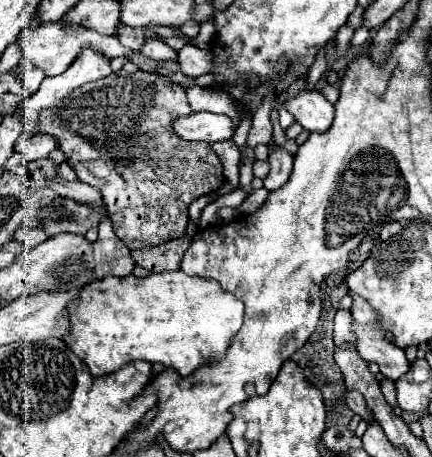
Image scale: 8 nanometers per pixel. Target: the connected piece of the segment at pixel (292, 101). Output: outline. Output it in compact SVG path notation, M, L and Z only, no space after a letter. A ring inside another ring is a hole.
M301 91L285 101L285 109L309 133L323 133L333 123L333 105L319 91Z

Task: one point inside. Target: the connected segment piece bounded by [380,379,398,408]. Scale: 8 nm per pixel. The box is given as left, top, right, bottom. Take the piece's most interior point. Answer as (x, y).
(388, 389)

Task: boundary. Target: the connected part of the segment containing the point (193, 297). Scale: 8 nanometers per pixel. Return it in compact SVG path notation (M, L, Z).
M163 271L151 273L143 279L129 277L107 277L91 281L81 289L79 307L71 311L71 335L65 339L67 347L87 363L91 375L105 375L117 371L121 365L143 359L149 363L161 363L175 369L181 377L191 375L203 365L221 359L235 333L243 323L243 301L231 291L225 291L215 279L187 275L185 271Z

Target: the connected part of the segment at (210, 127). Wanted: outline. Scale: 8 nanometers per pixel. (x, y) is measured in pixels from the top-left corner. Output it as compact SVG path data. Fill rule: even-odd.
M199 111L187 117L179 117L173 123L173 131L187 141L217 143L217 141L231 139L235 135L235 125L233 119L227 115Z

